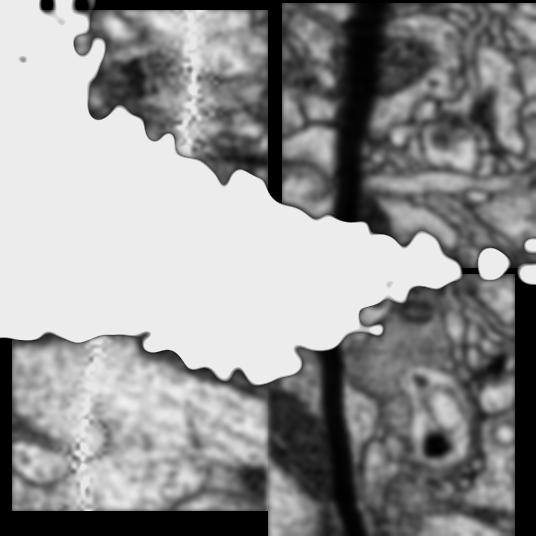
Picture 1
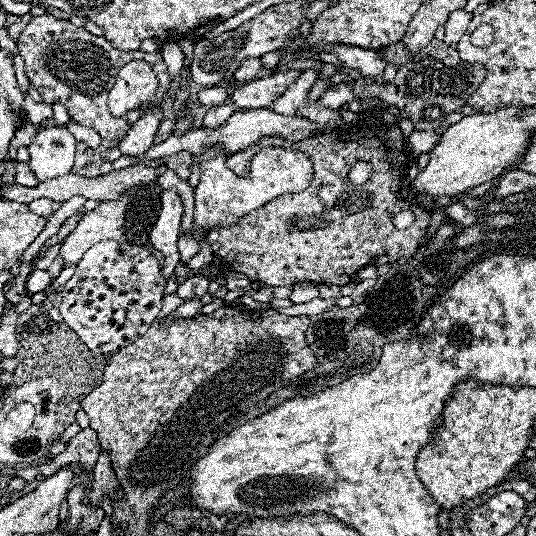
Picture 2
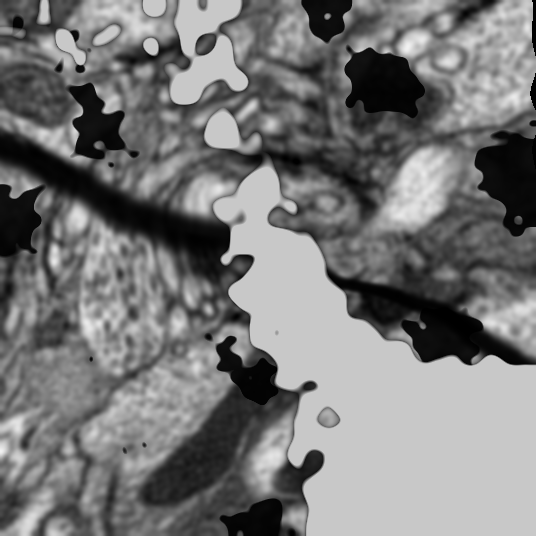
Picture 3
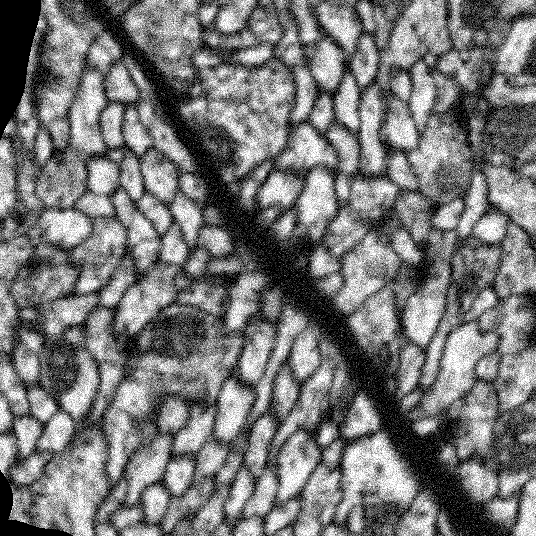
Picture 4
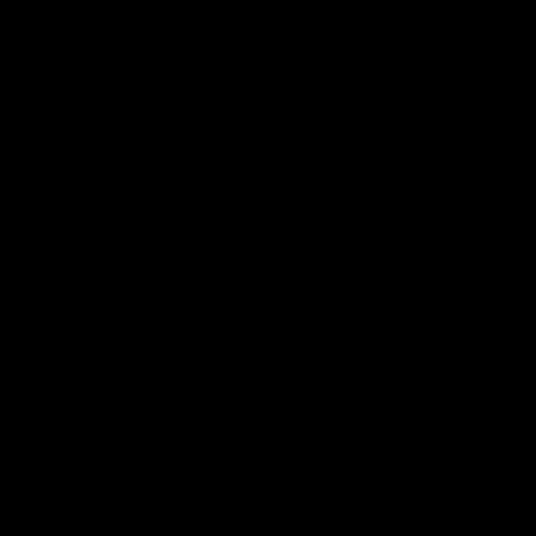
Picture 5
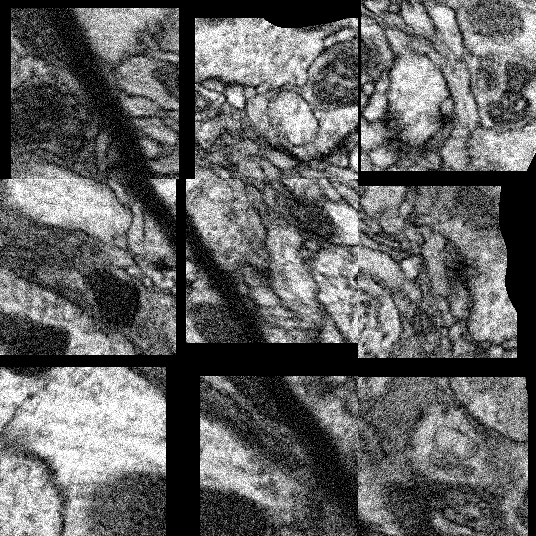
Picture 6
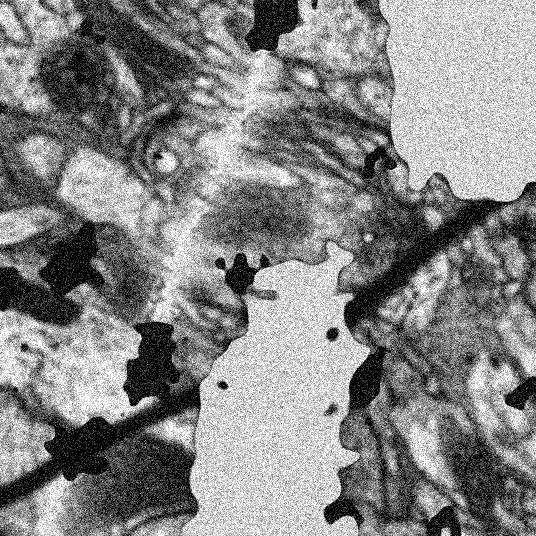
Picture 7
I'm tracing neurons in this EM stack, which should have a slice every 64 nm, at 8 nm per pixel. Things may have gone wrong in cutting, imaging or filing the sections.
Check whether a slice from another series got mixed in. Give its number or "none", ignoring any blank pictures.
4

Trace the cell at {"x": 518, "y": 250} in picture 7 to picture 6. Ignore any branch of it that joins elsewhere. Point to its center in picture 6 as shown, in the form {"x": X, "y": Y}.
{"x": 459, "y": 306}

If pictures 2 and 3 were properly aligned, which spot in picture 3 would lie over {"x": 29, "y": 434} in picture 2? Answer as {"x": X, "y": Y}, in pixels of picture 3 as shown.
{"x": 1, "y": 471}

